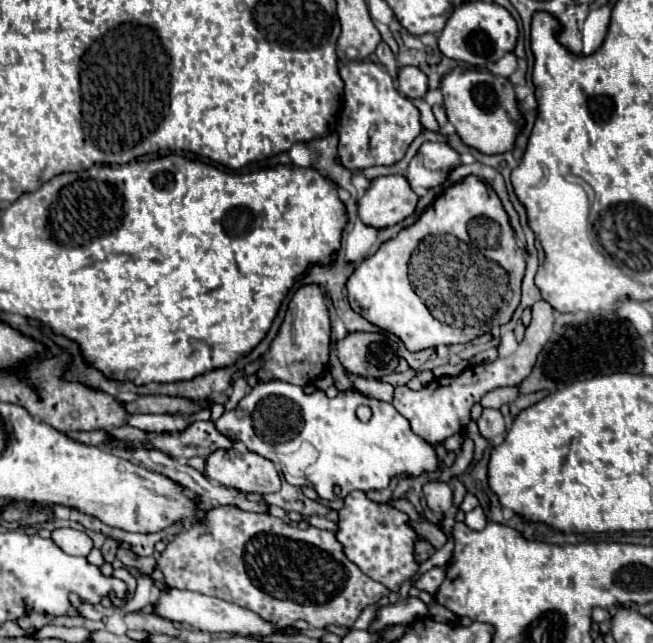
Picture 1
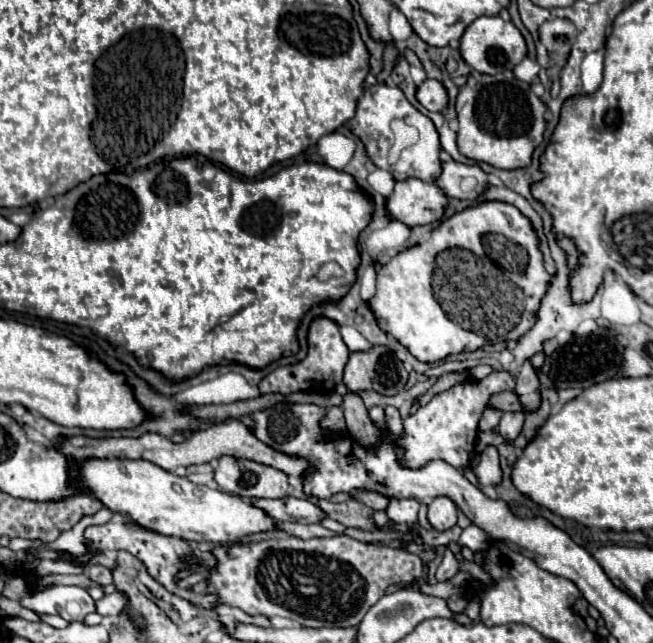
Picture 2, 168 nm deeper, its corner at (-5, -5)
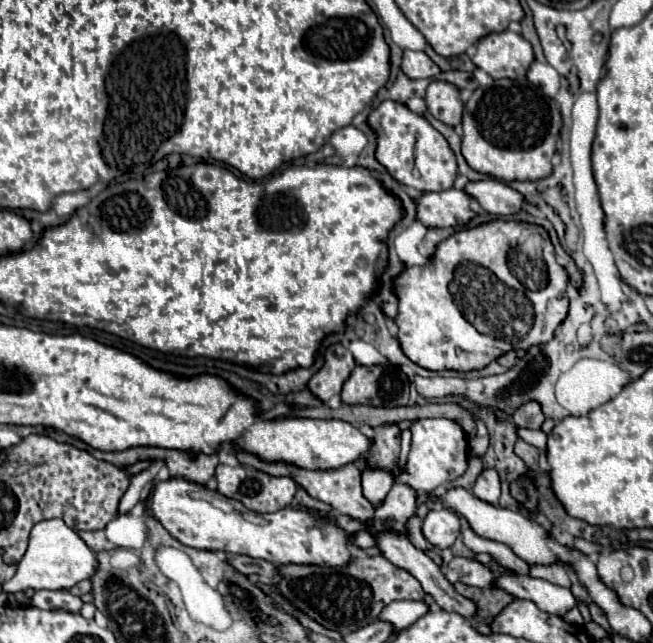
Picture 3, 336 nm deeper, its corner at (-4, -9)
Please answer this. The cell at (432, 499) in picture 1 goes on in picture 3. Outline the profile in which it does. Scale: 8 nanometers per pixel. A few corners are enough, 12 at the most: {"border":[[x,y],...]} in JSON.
{"border":[[450,509],[428,511],[426,541],[448,549],[460,535],[460,519]]}

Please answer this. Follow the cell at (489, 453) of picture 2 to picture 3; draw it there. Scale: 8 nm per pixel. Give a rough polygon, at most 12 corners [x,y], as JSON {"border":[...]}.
{"border":[[492,469],[482,471],[472,493],[480,501],[498,505],[500,479]]}

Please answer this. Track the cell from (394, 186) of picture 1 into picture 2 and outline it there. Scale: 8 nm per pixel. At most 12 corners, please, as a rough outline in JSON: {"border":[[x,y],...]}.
{"border":[[421,179],[397,181],[389,217],[409,227],[441,219],[447,199]]}

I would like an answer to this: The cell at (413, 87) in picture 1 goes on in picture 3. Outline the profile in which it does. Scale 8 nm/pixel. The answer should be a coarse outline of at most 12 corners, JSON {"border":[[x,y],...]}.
{"border":[[432,81],[426,89],[428,113],[454,127],[464,103],[458,87]]}

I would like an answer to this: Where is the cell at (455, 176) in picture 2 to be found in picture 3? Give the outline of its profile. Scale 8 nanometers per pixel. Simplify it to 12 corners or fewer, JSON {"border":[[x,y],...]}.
{"border":[[474,181],[464,189],[492,215],[524,209],[524,195],[502,181]]}

